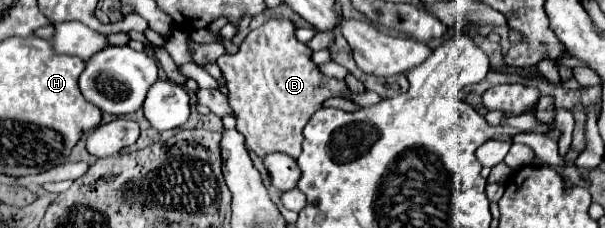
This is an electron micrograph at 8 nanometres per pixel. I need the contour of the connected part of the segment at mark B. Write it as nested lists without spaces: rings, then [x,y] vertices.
[[[271,19],[263,23],[261,27],[253,29],[241,43],[239,53],[235,55],[221,55],[217,59],[217,65],[221,69],[223,79],[227,81],[229,89],[229,103],[237,115],[237,131],[245,137],[245,147],[253,151],[257,157],[265,157],[269,153],[285,153],[293,159],[297,159],[303,143],[303,127],[309,121],[309,117],[321,109],[323,101],[329,97],[345,97],[347,83],[343,79],[325,79],[325,75],[317,69],[317,65],[311,61],[311,49],[305,43],[299,43],[295,39],[295,25],[287,19]]]

